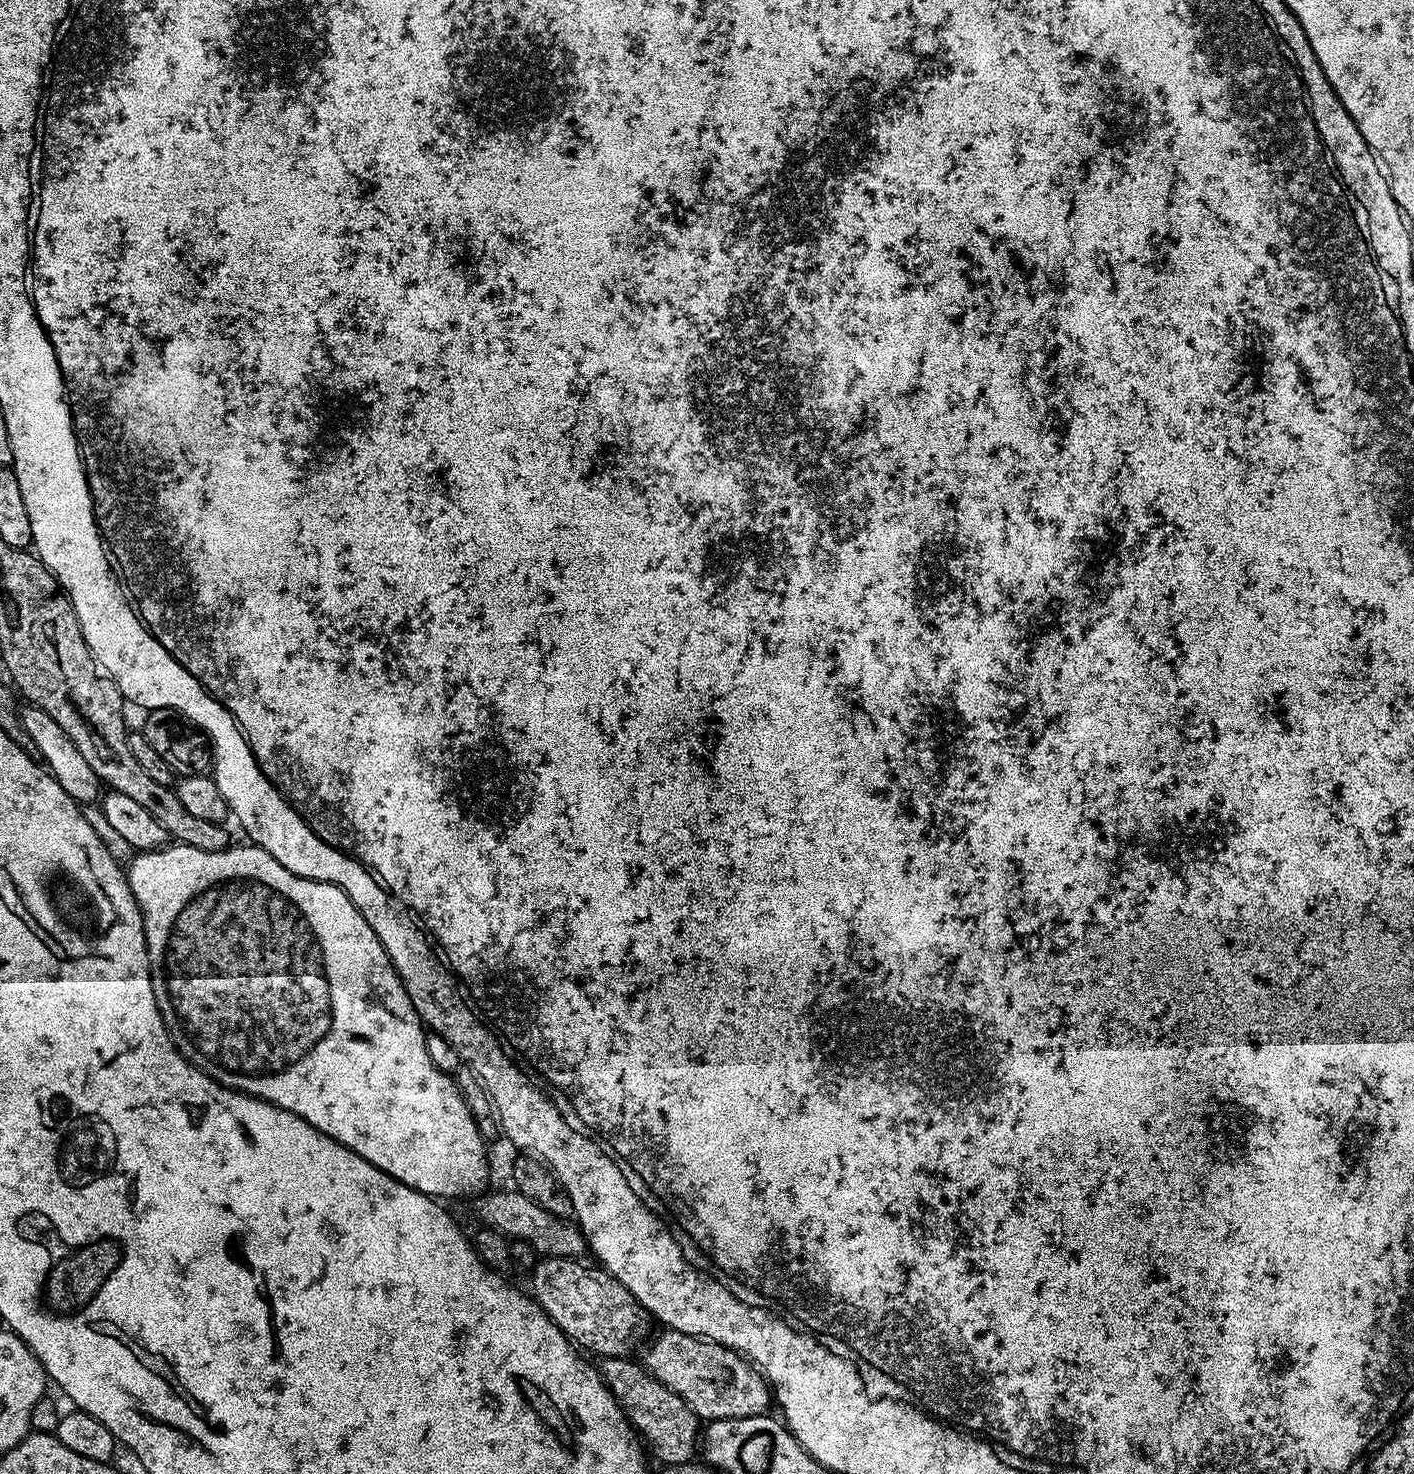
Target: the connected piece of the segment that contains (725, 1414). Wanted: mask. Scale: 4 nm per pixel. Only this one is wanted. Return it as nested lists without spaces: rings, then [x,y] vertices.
[[[661,1331],[661,1336],[644,1352],[642,1363],[662,1386],[669,1388],[701,1421],[733,1420],[763,1416],[774,1392],[767,1380],[733,1348],[685,1332]]]

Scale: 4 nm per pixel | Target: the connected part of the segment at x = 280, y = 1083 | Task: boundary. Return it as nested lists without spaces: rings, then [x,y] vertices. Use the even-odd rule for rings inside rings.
[[[176,842],[171,846],[157,848],[154,852],[133,855],[132,865],[127,865],[128,889],[132,891],[140,908],[140,916],[144,919],[154,998],[172,1044],[185,1060],[190,1061],[195,1068],[201,1068],[211,1080],[298,1114],[298,1118],[310,1122],[310,1126],[322,1134],[332,1136],[342,1146],[366,1158],[366,1162],[378,1170],[422,1194],[444,1198],[440,1196],[475,1197],[483,1193],[489,1187],[488,1160],[484,1157],[485,1133],[476,1125],[476,1119],[472,1117],[455,1079],[449,1073],[447,1076],[432,1061],[428,1044],[424,1041],[425,1025],[414,1010],[404,984],[396,973],[396,967],[388,957],[388,951],[374,930],[370,930],[366,918],[362,918],[360,911],[338,885],[302,878],[286,870],[286,866],[282,866],[282,862],[275,860],[266,849],[247,847],[229,846],[222,852],[207,852]]]

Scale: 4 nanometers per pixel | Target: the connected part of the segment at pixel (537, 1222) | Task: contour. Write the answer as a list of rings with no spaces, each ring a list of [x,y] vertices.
[[[491,1192],[481,1195],[475,1201],[476,1212],[481,1220],[479,1223],[483,1227],[492,1228],[504,1238],[528,1243],[541,1257],[564,1256],[568,1260],[583,1257],[583,1252],[586,1252],[584,1234],[571,1219],[561,1218],[542,1210],[542,1206],[530,1202],[530,1198],[526,1198],[521,1192]]]

